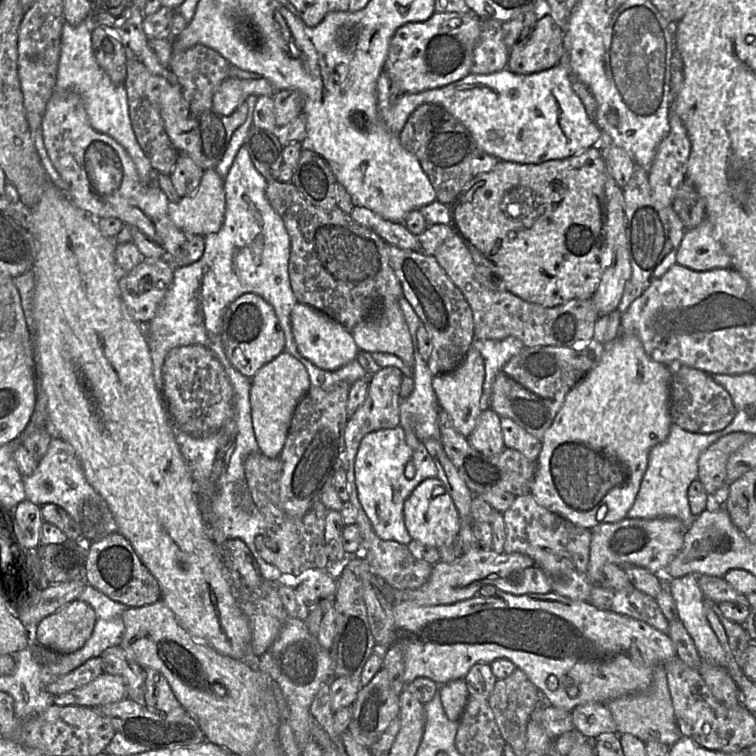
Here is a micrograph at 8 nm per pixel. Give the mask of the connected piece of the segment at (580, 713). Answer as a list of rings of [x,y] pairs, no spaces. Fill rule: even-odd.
[[[590,702],[571,710],[574,729],[594,740],[602,733],[617,733],[611,712],[604,703]]]

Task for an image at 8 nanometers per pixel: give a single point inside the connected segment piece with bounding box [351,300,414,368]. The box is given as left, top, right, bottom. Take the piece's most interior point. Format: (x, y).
(386, 330)

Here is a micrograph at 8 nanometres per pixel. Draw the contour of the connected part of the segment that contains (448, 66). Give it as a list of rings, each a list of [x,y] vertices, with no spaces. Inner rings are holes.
[[[435,12],[424,22],[399,27],[389,44],[384,71],[404,93],[419,93],[463,79],[470,73],[481,19],[474,13]]]

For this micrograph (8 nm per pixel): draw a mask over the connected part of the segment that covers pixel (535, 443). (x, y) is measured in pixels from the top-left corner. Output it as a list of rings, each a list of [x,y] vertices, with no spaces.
[[[501,417],[501,429],[506,448],[515,449],[532,461],[537,461],[542,441],[509,418]]]

